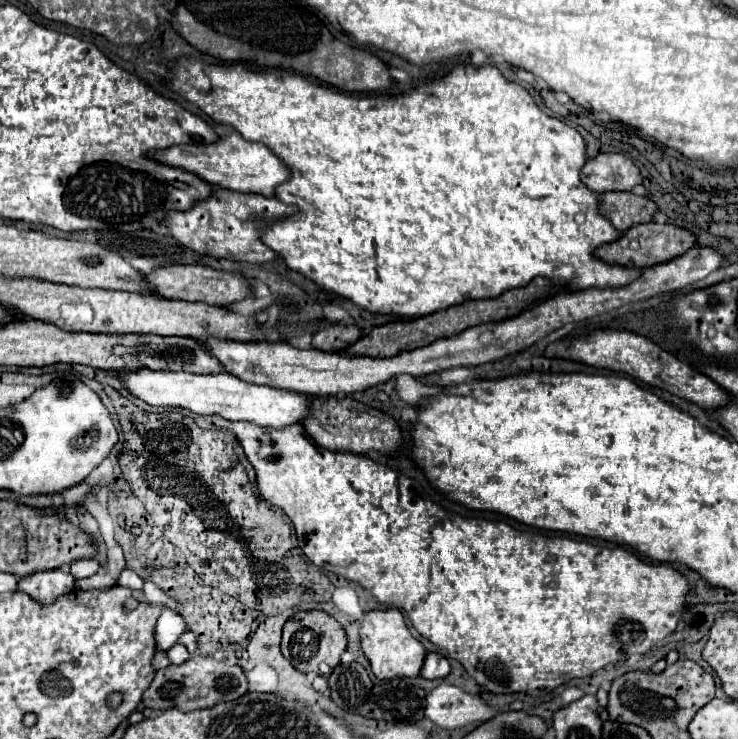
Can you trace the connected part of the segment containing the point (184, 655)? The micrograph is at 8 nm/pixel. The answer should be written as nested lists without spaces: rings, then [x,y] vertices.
[[[181,643],[174,644],[172,648],[166,651],[166,654],[172,664],[182,664],[182,662],[186,662],[186,660],[190,658],[190,654],[188,654],[186,646],[182,646]]]

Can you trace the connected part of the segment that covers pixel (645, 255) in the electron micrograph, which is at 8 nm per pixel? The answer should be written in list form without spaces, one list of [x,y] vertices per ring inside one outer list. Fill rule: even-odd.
[[[650,222],[650,224],[632,226],[626,234],[622,234],[620,240],[616,240],[612,244],[606,244],[600,250],[596,250],[596,256],[602,258],[608,264],[616,262],[616,264],[622,264],[622,266],[632,264],[634,268],[646,268],[646,266],[662,264],[662,262],[668,262],[668,260],[672,260],[676,256],[682,256],[694,246],[696,246],[696,236],[690,230],[674,226],[674,224]]]

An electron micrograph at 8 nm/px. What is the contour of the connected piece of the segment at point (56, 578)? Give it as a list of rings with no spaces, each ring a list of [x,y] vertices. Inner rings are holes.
[[[44,570],[20,578],[18,590],[26,592],[40,604],[52,604],[74,590],[74,578],[62,570]]]

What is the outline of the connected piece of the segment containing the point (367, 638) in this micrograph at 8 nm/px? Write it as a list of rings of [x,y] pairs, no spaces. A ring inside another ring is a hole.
[[[398,608],[366,612],[362,620],[362,628],[360,628],[360,640],[362,640],[364,654],[372,664],[372,672],[380,680],[388,680],[396,676],[408,676],[408,678],[422,676],[426,680],[442,680],[450,674],[450,662],[444,656],[434,654],[434,652],[426,656],[426,648],[422,646],[420,640],[416,640],[408,632],[404,616],[400,614]]]

